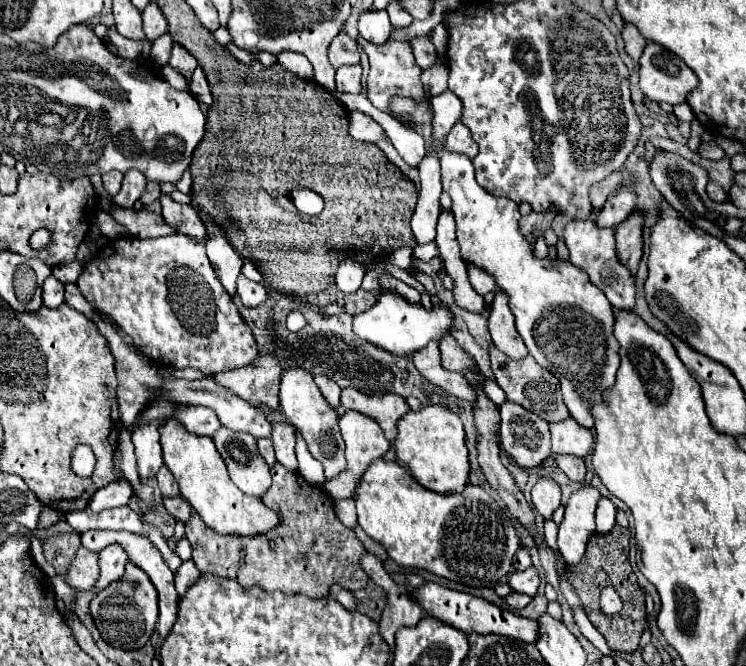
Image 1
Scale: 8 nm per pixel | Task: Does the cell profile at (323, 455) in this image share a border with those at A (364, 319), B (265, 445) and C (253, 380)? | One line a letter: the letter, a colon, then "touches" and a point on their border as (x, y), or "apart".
A: apart
B: apart
C: touches (279, 389)

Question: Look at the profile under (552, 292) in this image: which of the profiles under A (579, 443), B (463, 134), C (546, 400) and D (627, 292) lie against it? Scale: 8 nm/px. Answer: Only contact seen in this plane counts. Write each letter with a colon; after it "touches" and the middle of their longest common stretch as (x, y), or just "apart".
A: touches (580, 424)
B: touches (456, 152)
C: touches (556, 377)
D: touches (593, 283)

